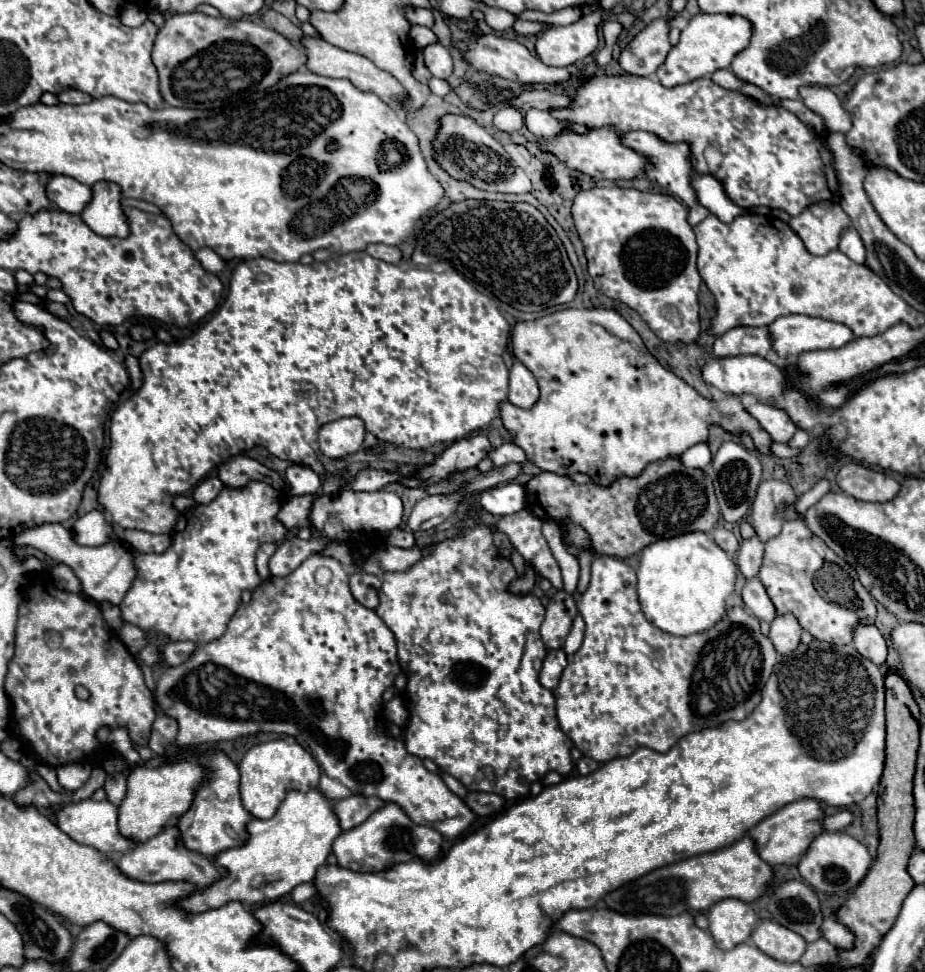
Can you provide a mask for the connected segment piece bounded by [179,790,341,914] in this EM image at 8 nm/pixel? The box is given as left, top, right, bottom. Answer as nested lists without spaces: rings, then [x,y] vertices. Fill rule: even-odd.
[[[291,790],[273,818],[253,818],[247,822],[247,840],[241,846],[229,848],[215,856],[213,864],[221,866],[227,874],[205,890],[195,890],[195,894],[179,898],[179,906],[183,906],[187,914],[201,914],[203,910],[219,908],[233,900],[249,906],[267,904],[289,894],[295,886],[311,882],[315,878],[315,870],[325,864],[325,858],[331,852],[331,842],[341,834],[333,806],[335,802],[327,800],[319,794],[319,790]]]

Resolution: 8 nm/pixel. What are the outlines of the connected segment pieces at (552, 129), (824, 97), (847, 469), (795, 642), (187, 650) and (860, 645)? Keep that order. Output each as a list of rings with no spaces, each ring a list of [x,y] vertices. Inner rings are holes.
[[[535,108],[525,112],[525,124],[537,138],[553,138],[555,134],[559,134],[565,128],[571,128],[571,130],[575,130],[579,134],[585,132],[583,126],[571,126],[571,124],[559,122],[551,114],[547,114],[545,110],[535,110]]]
[[[809,86],[809,88],[801,88],[801,96],[811,110],[823,116],[827,130],[843,132],[843,134],[851,130],[851,116],[847,114],[847,110],[843,110],[843,102],[837,98],[833,90]]]
[[[849,462],[839,470],[837,484],[845,494],[865,502],[889,502],[901,490],[901,484],[891,476],[855,462]]]
[[[793,614],[777,616],[771,622],[769,640],[773,642],[775,650],[781,656],[791,654],[791,650],[795,650],[795,646],[799,646],[799,636],[801,636],[801,626],[799,626],[799,622],[797,622],[797,618]]]
[[[169,642],[161,652],[169,666],[179,666],[179,662],[191,658],[191,650],[195,650],[195,646],[197,642]]]
[[[859,626],[853,632],[853,646],[863,654],[863,658],[883,666],[887,662],[887,642],[877,626]]]

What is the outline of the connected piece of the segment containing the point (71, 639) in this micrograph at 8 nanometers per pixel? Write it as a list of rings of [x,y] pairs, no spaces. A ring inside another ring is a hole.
[[[43,574],[31,576],[27,598],[19,608],[15,656],[9,664],[5,690],[13,704],[13,724],[17,726],[13,728],[13,734],[27,742],[27,748],[39,762],[53,768],[91,758],[97,750],[95,732],[99,726],[127,726],[131,742],[147,744],[151,724],[157,716],[153,696],[143,682],[141,668],[135,664],[125,644],[113,634],[107,634],[99,606],[80,594],[57,590],[51,578]],[[79,684],[91,692],[89,700],[79,700],[75,696],[75,686]]]

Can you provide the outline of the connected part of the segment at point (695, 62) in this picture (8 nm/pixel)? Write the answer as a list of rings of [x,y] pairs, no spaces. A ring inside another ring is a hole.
[[[697,14],[691,18],[687,28],[681,30],[679,42],[671,48],[665,62],[657,68],[657,78],[663,86],[681,86],[703,76],[711,76],[715,70],[729,68],[733,56],[741,52],[751,38],[751,24],[741,16],[727,14]]]

